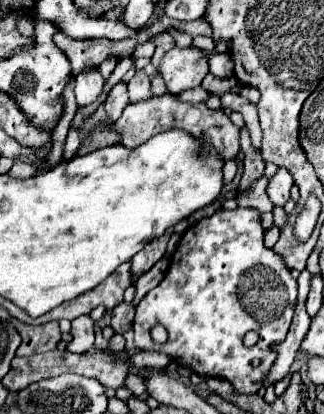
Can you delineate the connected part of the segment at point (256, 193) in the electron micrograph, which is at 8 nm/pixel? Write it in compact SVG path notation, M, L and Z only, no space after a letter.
M260 176L254 182L254 186L250 186L248 190L244 190L244 192L240 192L236 196L238 206L246 206L246 208L250 206L250 208L254 208L258 212L270 212L272 210L272 202L270 202L270 198L266 194L266 184L268 184L268 178Z

